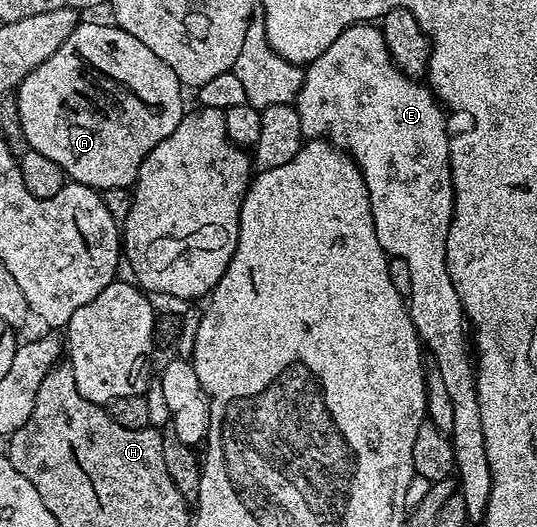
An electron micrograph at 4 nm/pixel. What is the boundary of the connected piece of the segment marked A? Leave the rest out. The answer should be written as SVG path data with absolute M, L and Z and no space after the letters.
M111 22L108 24L78 23L61 48L32 70L17 88L21 126L25 130L28 149L45 154L45 158L53 158L53 162L57 162L57 166L61 166L63 173L74 183L84 184L96 190L113 187L130 189L134 185L135 180L139 177L141 162L147 157L149 150L153 150L153 146L157 146L157 142L165 142L165 138L169 138L169 134L173 134L173 130L177 130L181 118L185 115L183 92L185 93L185 88L179 83L177 74L173 74L173 70L169 70L169 66L165 66L165 62L161 62L161 58L157 58L157 54L153 54L153 50L149 50L149 46L145 46L137 38L133 38L133 34L129 34L124 28Z

